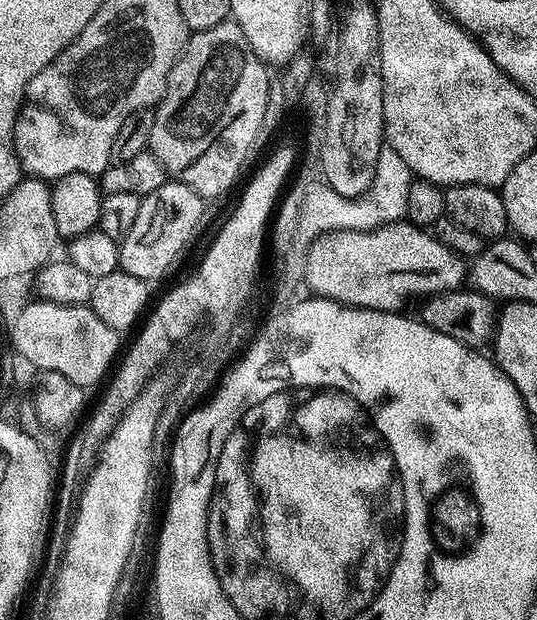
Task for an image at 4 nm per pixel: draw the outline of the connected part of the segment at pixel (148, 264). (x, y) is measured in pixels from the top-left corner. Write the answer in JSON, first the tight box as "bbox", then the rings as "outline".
{"bbox":[119,181,206,281],"outline":[[[167,181],[155,193],[144,196],[135,216],[135,225],[131,233],[119,244],[120,270],[131,273],[146,281],[161,279],[169,271],[169,266],[181,255],[181,250],[193,239],[197,226],[201,223],[201,214],[206,204],[200,195],[190,189],[186,183]]]}

